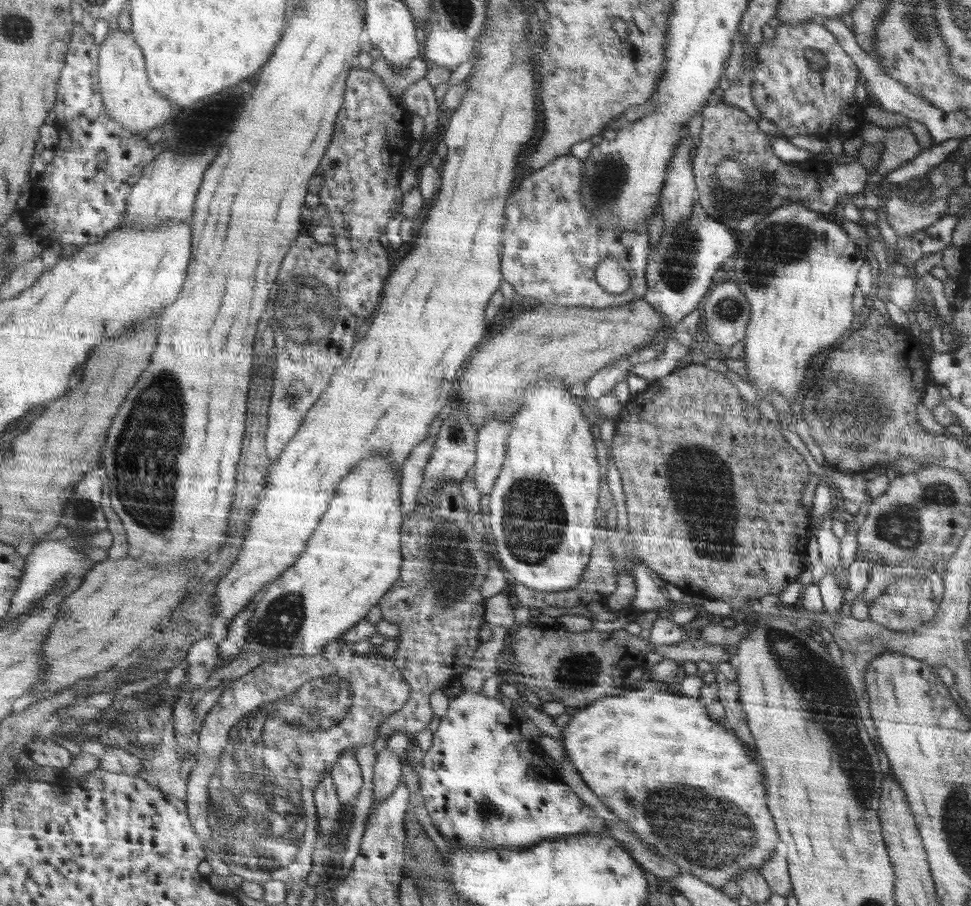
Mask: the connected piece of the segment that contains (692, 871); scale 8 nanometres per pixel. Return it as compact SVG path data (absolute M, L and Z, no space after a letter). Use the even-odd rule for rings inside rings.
M625 690L619 696L607 696L601 700L595 700L593 704L581 708L575 712L575 716L569 720L569 724L565 726L565 752L571 760L571 764L575 766L575 770L579 772L579 776L583 778L583 782L597 794L597 798L601 800L603 806L607 806L621 822L627 822L627 828L633 832L633 836L647 844L647 850L653 852L655 856L659 856L663 862L673 864L681 874L689 874L693 878L697 878L699 882L705 882L717 890L721 888L729 888L729 884L741 880L741 876L745 876L747 872L761 872L761 868L765 868L765 864L769 864L769 860L773 860L777 844L781 842L773 816L767 808L767 786L765 786L765 772L763 772L763 764L759 760L759 754L753 746L749 746L747 742L743 742L733 728L729 728L727 724L719 724L719 720L711 720L705 704L701 704L695 698L689 696L677 696L677 694L667 694L661 690Z

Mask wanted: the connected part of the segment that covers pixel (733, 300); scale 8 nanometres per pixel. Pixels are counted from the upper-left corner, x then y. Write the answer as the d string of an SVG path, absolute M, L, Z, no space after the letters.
M729 280L717 284L709 296L705 296L701 314L703 334L721 348L731 348L745 338L751 308L741 288Z

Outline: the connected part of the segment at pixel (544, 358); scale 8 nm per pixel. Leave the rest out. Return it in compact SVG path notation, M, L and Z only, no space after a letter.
M643 298L605 310L543 304L533 312L515 316L513 322L495 330L477 346L475 356L471 356L465 370L461 370L461 380L457 380L453 408L463 412L477 432L493 424L493 420L509 422L531 384L553 378L565 382L569 388L583 386L607 364L641 350L661 328L661 314Z

